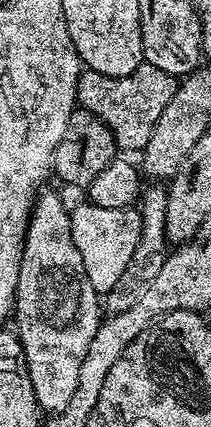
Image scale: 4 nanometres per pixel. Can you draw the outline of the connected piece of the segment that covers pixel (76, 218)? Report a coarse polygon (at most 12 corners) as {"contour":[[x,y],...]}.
{"contour":[[73,205],[92,290],[116,286],[140,242],[137,207]]}

